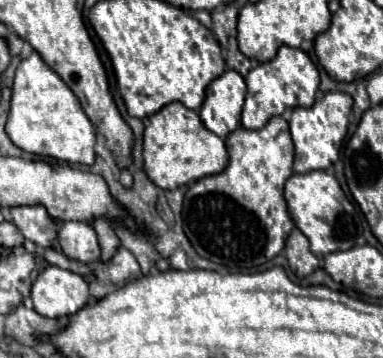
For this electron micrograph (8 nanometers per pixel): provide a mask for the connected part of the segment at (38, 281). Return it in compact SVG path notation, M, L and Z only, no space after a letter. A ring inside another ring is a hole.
M47 266L35 278L31 298L41 316L59 318L75 314L91 300L91 294L89 284L81 274L59 266Z

